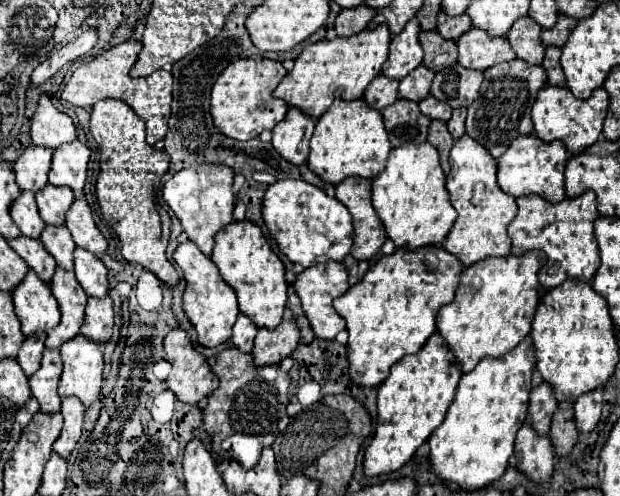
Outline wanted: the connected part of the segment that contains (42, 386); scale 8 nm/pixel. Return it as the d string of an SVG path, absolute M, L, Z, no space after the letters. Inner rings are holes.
M45 351L41 369L29 377L29 387L33 397L39 401L41 411L47 415L55 415L61 411L61 399L57 395L59 377L63 371L63 363L59 357L59 351Z

